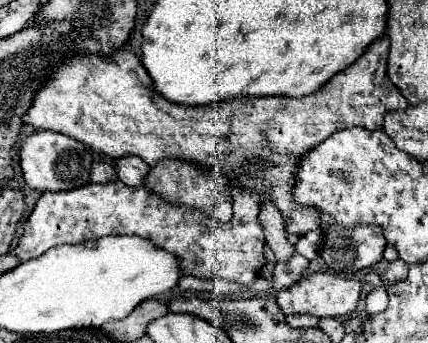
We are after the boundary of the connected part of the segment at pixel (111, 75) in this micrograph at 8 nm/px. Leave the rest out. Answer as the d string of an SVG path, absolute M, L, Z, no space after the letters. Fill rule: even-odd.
M387 37L375 41L353 65L337 73L329 79L319 91L311 93L309 97L291 99L291 97L239 97L239 99L219 99L209 105L179 105L169 103L163 99L155 87L153 79L149 77L147 69L143 67L141 59L133 53L129 45L123 45L117 51L105 55L91 55L91 53L77 53L67 57L67 61L55 63L49 71L47 81L35 93L29 111L23 117L25 125L43 131L65 133L67 137L85 143L97 153L105 153L113 159L123 155L137 155L147 165L157 163L159 159L177 157L189 159L223 175L227 181L253 189L261 193L263 201L273 201L279 211L287 219L287 233L305 235L307 231L317 229L317 209L315 207L299 207L293 203L291 187L297 171L297 163L301 155L315 147L317 143L325 141L335 131L363 127L363 129L381 129L383 113L401 111L409 103L405 97L389 83L385 69L387 69L387 55L389 55L389 41Z

